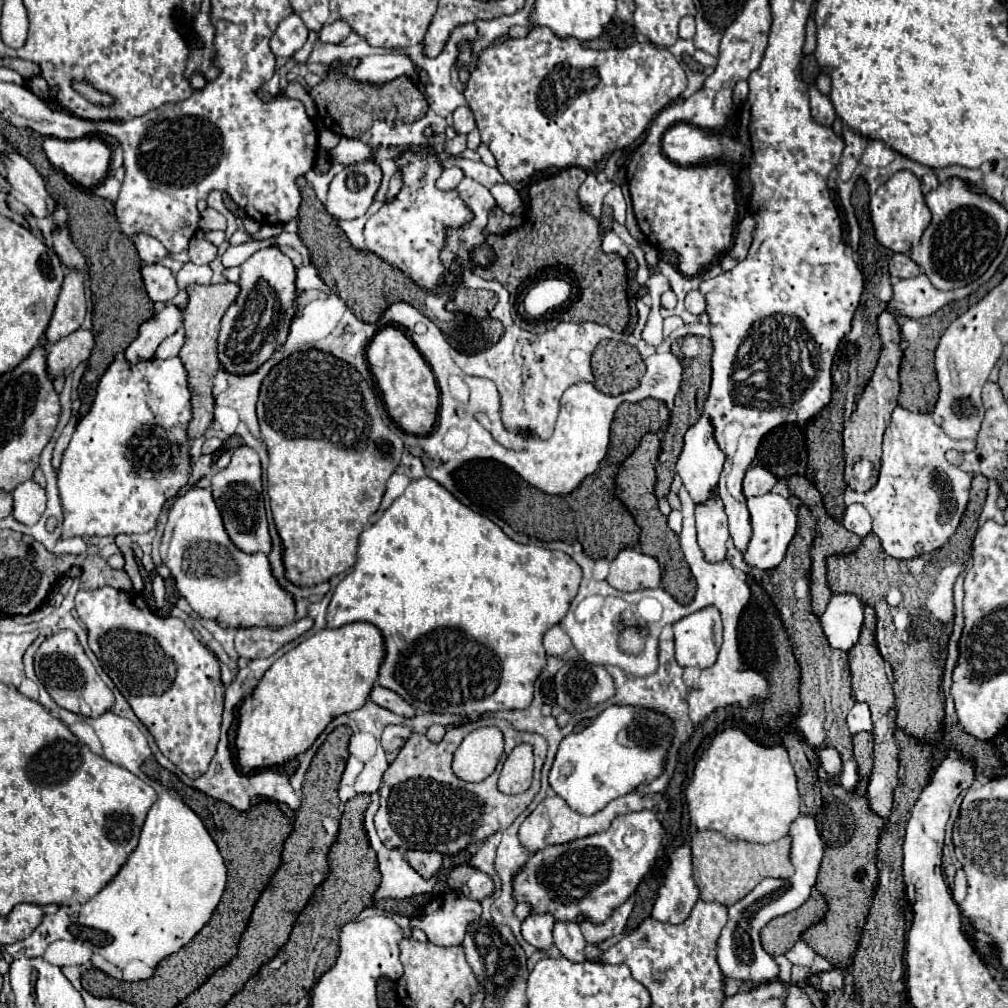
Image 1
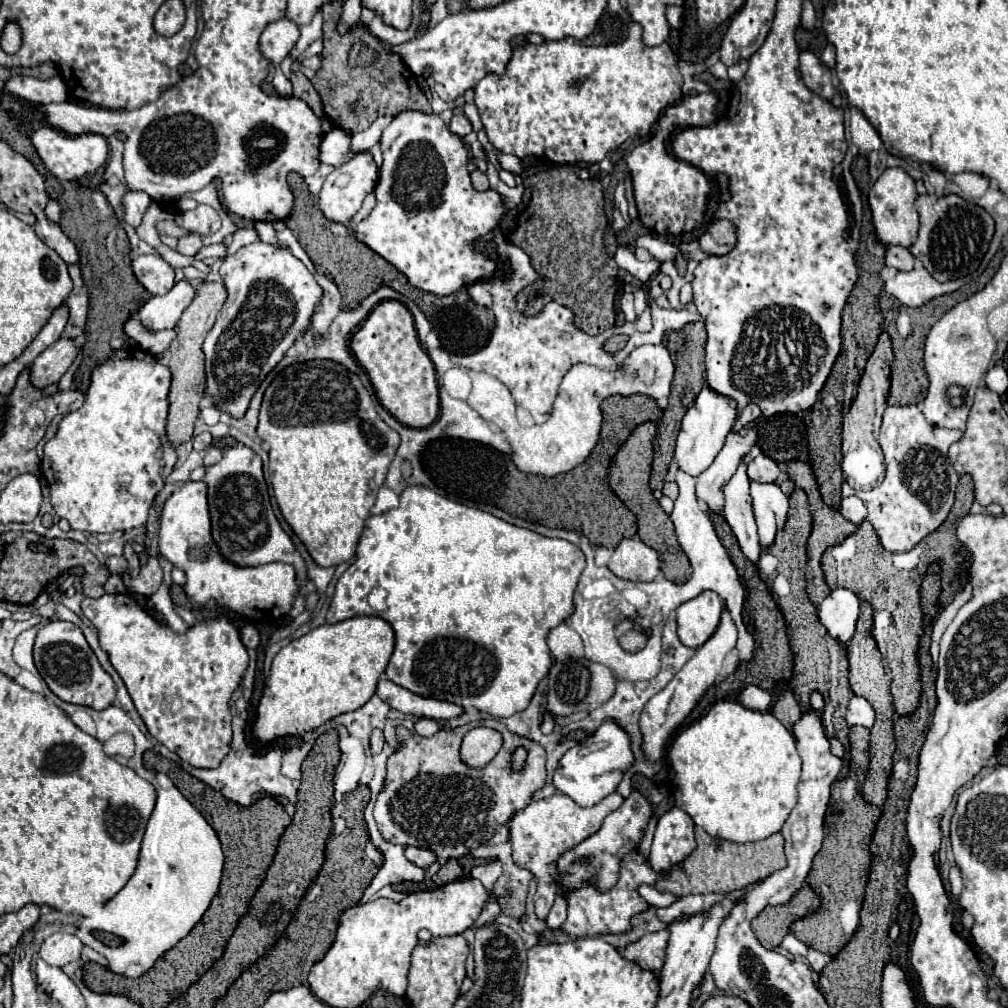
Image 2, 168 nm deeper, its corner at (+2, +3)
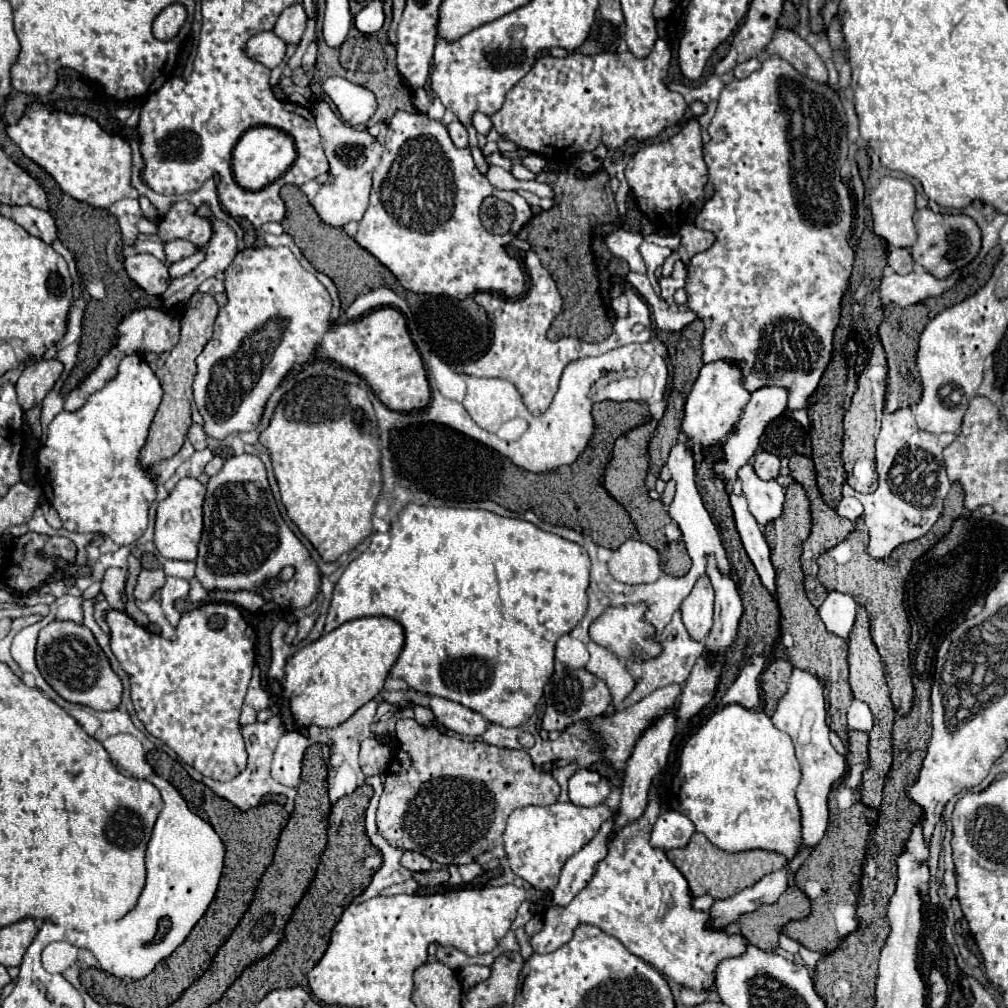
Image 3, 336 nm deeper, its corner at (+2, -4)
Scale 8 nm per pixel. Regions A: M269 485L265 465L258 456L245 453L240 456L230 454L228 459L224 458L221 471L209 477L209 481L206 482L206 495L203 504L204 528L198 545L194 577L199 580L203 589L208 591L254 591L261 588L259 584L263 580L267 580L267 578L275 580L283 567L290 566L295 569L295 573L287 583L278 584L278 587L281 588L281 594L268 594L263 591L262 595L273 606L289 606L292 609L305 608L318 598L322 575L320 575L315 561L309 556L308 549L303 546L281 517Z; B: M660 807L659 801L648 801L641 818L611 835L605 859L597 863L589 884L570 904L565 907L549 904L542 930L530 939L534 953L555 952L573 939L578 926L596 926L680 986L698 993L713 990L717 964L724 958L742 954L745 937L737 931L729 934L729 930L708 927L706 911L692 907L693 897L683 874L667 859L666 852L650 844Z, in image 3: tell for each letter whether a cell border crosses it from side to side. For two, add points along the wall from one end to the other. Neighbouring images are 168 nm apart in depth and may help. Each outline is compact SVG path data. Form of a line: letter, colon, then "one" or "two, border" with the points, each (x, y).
A: one
B: one

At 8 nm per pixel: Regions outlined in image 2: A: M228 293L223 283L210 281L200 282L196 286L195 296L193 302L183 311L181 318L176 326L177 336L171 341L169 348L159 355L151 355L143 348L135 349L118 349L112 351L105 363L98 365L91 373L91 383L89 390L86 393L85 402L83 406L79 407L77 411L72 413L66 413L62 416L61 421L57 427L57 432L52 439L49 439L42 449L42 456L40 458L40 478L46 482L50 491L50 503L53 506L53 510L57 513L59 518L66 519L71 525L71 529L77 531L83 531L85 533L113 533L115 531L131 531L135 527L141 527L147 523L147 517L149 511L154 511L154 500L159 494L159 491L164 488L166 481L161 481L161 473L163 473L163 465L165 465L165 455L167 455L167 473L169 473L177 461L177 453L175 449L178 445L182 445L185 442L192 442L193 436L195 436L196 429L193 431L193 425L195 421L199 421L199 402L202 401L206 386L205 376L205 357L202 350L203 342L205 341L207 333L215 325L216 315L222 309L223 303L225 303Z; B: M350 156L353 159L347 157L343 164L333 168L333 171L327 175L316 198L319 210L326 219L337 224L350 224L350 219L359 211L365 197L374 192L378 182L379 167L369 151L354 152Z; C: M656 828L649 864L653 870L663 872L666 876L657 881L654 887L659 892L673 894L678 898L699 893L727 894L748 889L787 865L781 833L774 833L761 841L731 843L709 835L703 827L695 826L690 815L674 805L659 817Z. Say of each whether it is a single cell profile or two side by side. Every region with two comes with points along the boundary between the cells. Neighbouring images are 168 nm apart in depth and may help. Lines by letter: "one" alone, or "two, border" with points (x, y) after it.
A: two, border (156, 356), (170, 372), (165, 436), (168, 442), (175, 447)
B: one
C: two, border (695, 826), (693, 828), (695, 846), (667, 874)

